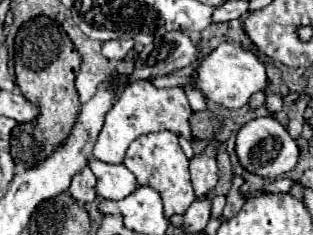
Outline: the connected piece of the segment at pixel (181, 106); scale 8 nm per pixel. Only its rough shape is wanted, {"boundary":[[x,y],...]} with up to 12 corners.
{"boundary":[[148,80],[124,88],[106,114],[94,156],[120,164],[142,134],[190,140],[180,88]]}

